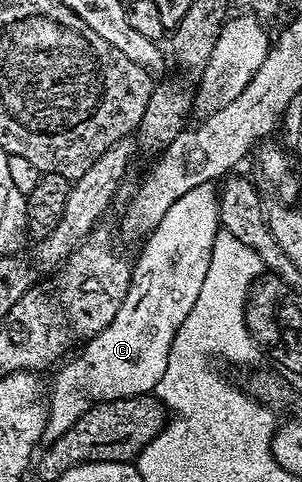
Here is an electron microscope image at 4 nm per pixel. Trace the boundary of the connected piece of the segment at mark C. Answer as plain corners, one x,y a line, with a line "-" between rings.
206,184
191,188
171,208
167,208
167,216
159,220
159,224
144,239
145,247
141,250
137,262
132,263
133,279
129,282
129,291
115,312
115,320
103,328
93,338
84,343
85,351
81,358
73,358
53,378
53,387
47,390
49,408
49,425
45,427
45,438
52,440
61,438
83,412
87,412
98,402
114,402
120,398
138,398
141,394
152,395
163,381
163,372
167,372
167,356
171,356
171,344
175,340
175,332
187,320
187,312
195,308
195,299
199,296
199,288
203,288
203,276
207,276
207,264
211,262
211,248
219,229
219,194
212,185

